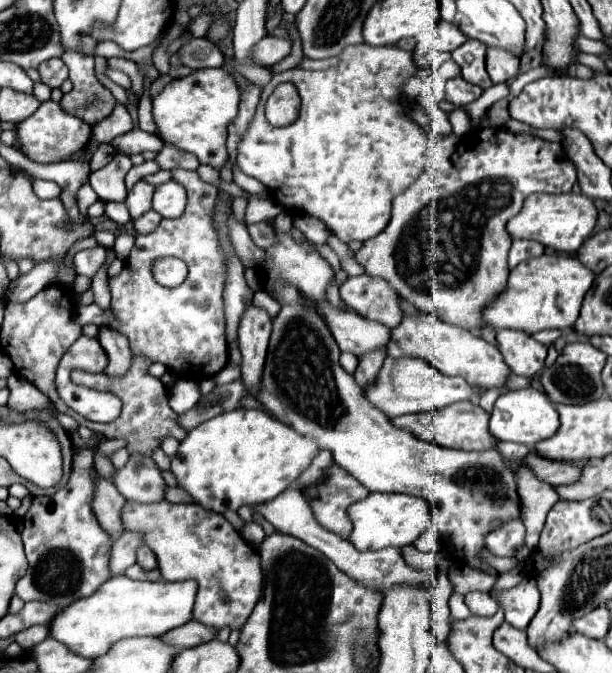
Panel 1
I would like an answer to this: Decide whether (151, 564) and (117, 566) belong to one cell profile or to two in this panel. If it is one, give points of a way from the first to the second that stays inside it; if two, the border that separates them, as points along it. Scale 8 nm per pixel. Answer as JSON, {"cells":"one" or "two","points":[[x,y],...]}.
{"cells":"two","points":[[136,563],[139,548],[142,548],[146,545]]}

